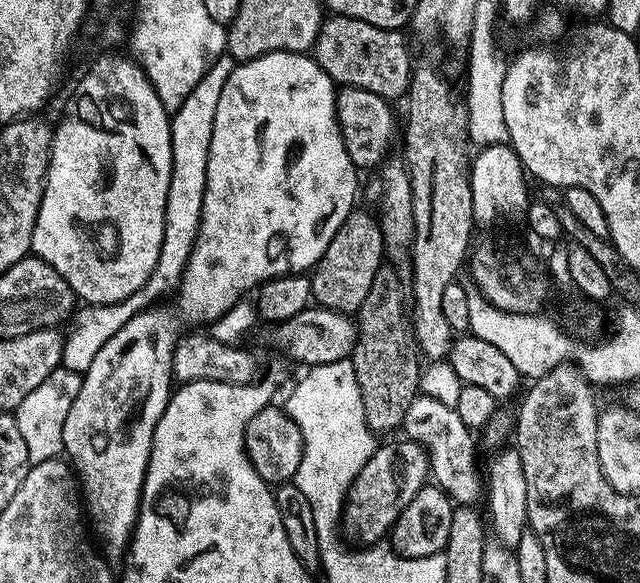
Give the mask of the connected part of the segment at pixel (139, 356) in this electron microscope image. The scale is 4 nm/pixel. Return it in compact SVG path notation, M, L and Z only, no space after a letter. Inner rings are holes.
M272 52L254 60L238 63L227 78L226 85L223 86L223 92L219 96L215 111L214 130L211 134L209 157L207 158L206 188L201 203L201 225L197 231L197 238L193 241L191 254L186 260L185 267L179 277L179 283L176 285L175 295L172 297L172 299L174 298L173 304L157 302L134 314L121 330L103 343L102 349L95 354L94 361L89 364L89 368L83 373L79 394L75 398L75 402L71 402L71 410L67 413L67 422L63 422L64 455L79 481L79 488L83 493L83 508L87 513L88 523L91 525L95 536L95 531L97 531L98 537L96 536L96 539L99 544L99 539L101 539L102 545L100 544L100 547L110 561L117 560L120 556L122 559L126 555L130 540L133 538L133 528L137 525L137 512L141 509L141 491L151 458L151 442L155 434L155 426L167 406L171 389L175 384L173 379L173 351L177 348L178 340L181 339L186 330L208 325L210 322L218 320L224 312L230 312L244 297L241 296L244 292L250 291L249 293L252 293L271 278L305 274L316 268L320 264L327 246L331 246L331 238L335 238L335 230L339 230L339 226L343 226L343 218L347 218L347 214L354 211L353 199L357 196L357 176L359 176L359 172L358 169L353 167L351 158L347 154L347 146L343 146L343 134L339 130L339 122L335 114L336 101L337 94L333 79L318 66L312 55L300 52Z

